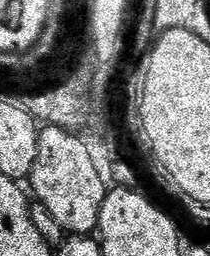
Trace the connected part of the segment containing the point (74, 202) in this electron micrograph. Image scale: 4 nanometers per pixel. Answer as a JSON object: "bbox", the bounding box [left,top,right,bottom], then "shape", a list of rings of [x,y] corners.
{"bbox":[28,125,107,235],"shape":[[[58,125],[45,126],[38,135],[36,163],[28,178],[29,188],[34,188],[33,196],[60,223],[60,227],[70,235],[90,235],[98,228],[100,207],[104,203],[107,187],[99,178],[95,164],[88,155],[88,147],[77,132],[61,129]]]}

